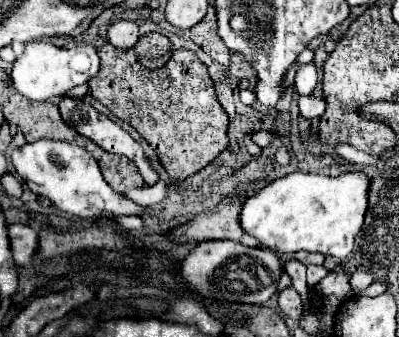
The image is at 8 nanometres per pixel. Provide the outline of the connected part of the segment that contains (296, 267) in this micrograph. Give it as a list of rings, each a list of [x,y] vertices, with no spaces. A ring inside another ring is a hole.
[[[290,259],[290,261],[284,263],[284,269],[286,269],[286,273],[292,277],[292,281],[294,281],[292,287],[298,291],[303,305],[306,306],[309,302],[309,287],[306,285],[306,265],[302,265],[302,263],[296,261],[296,259]]]

